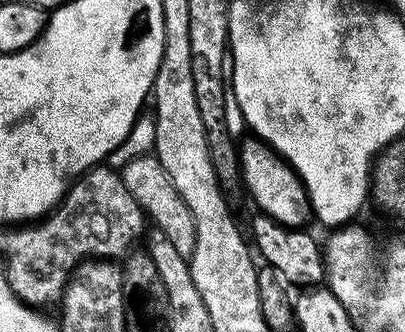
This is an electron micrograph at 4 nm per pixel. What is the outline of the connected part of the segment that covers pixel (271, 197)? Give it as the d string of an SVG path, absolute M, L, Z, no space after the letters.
M248 137L244 144L239 144L238 154L239 178L244 181L249 197L260 206L257 208L271 219L278 220L284 227L303 228L304 215L312 215L312 205L308 202L308 193L296 170L263 139Z

